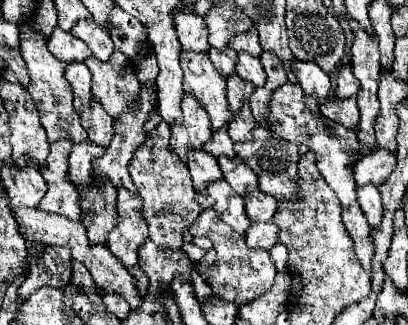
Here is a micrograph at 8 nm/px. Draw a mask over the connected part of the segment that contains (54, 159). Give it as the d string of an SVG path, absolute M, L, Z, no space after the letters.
M62 139L50 145L50 155L40 167L40 173L48 185L46 195L42 197L38 209L48 213L64 213L64 217L80 219L80 195L76 185L68 177L68 155L72 141Z

